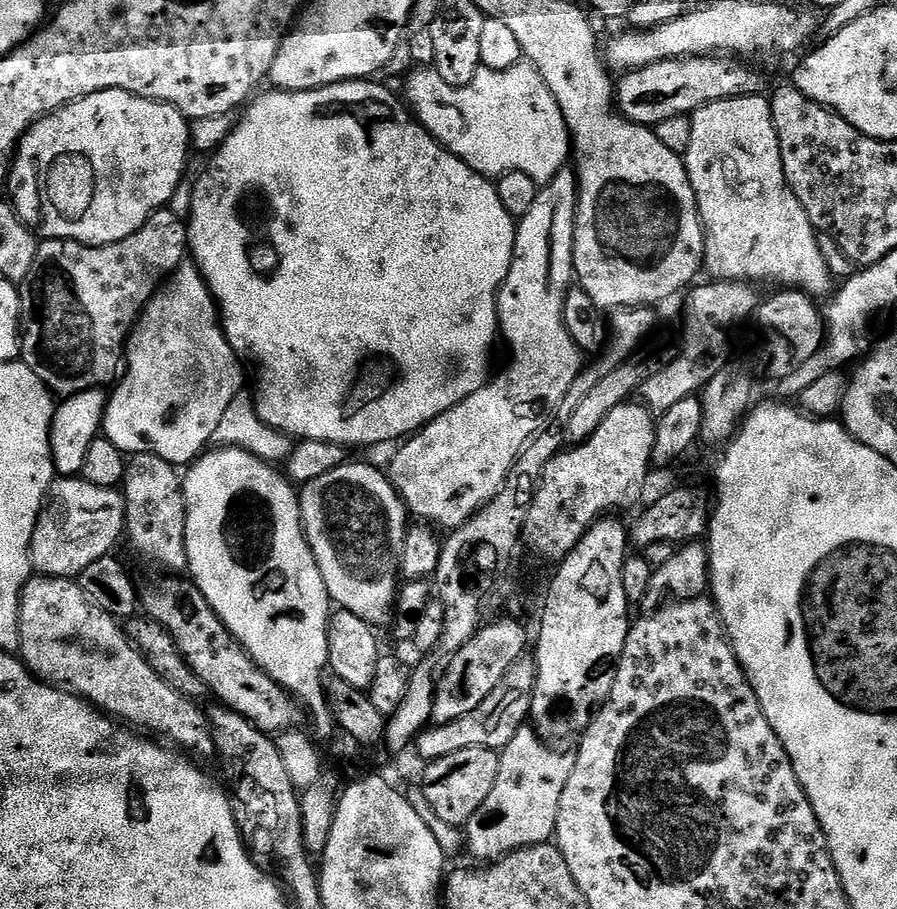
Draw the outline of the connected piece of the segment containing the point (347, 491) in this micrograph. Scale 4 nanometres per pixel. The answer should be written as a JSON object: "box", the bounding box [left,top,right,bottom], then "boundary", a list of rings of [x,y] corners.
{"box":[299,462,410,625],"boundary":[[[345,462],[330,470],[330,474],[322,474],[322,478],[314,478],[314,482],[303,485],[299,497],[304,536],[318,562],[322,582],[326,582],[328,599],[343,611],[358,614],[367,624],[387,625],[393,619],[398,595],[398,553],[410,527],[410,513],[396,493],[396,487],[381,469],[379,472],[368,464]]]}

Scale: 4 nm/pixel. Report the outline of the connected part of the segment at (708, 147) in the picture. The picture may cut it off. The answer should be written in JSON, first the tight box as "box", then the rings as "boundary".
{"box":[686,94,834,297],"boundary":[[[757,94],[715,100],[693,112],[691,118],[694,130],[686,163],[704,224],[703,267],[712,275],[709,277],[780,284],[776,286],[784,290],[827,297],[834,283],[816,241],[818,233],[784,177],[771,99]]]}

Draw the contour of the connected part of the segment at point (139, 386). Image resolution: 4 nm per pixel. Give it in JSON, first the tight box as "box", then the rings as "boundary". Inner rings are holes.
{"box":[103,262,245,466],"boundary":[[[195,262],[179,264],[171,276],[160,285],[159,290],[152,293],[152,299],[148,301],[147,306],[140,314],[139,320],[136,321],[136,325],[132,328],[132,334],[129,336],[126,345],[126,367],[115,385],[115,388],[117,387],[116,393],[111,393],[108,396],[108,406],[104,410],[103,435],[110,442],[114,442],[114,446],[118,446],[120,451],[125,454],[149,452],[177,466],[191,465],[213,443],[212,435],[214,430],[218,430],[218,422],[222,422],[222,414],[226,412],[226,406],[236,396],[241,395],[243,388],[240,387],[244,384],[243,367],[245,368],[245,365],[240,357],[236,355],[236,351],[228,344],[216,299],[213,298],[212,291],[208,289],[208,283],[204,281],[204,275],[200,272],[200,267]]]}

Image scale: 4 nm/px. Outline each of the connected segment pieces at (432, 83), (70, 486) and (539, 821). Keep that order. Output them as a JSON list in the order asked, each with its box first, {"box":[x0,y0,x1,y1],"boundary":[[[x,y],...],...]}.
[{"box":[403,62,570,186],"boundary":[[[521,62],[510,66],[510,70],[490,70],[489,68],[480,67],[474,74],[474,78],[466,86],[462,86],[461,88],[455,88],[446,82],[442,82],[442,74],[438,74],[435,67],[416,66],[408,72],[403,83],[405,83],[405,93],[403,92],[403,95],[406,97],[407,107],[411,109],[423,128],[428,131],[445,150],[450,154],[454,154],[462,162],[466,162],[466,166],[470,166],[474,171],[480,173],[481,176],[499,178],[507,172],[521,172],[532,179],[536,185],[543,186],[550,183],[554,178],[554,174],[558,174],[558,170],[562,170],[569,163],[570,137],[566,122],[562,118],[562,110],[558,106],[558,102],[554,102],[554,94],[550,94],[550,86],[546,86],[546,82],[542,82],[542,74],[538,74],[538,70],[532,64]]]},{"box":[32,478,125,578],"boundary":[[[60,478],[53,483],[48,491],[48,499],[36,519],[32,535],[32,566],[41,576],[57,578],[76,578],[90,562],[98,562],[98,558],[109,555],[112,548],[125,535],[124,498],[117,489],[94,486],[82,478]]]},{"box":[462,726,575,862],"boundary":[[[525,726],[510,738],[505,748],[499,749],[498,778],[494,778],[494,786],[490,794],[486,794],[486,802],[474,810],[462,831],[466,841],[466,852],[476,862],[495,862],[520,848],[529,848],[535,844],[547,844],[556,835],[558,822],[558,806],[562,802],[562,790],[566,790],[566,782],[570,782],[570,770],[574,770],[575,755],[568,750],[557,750],[548,747],[538,738],[536,729]]]}]

